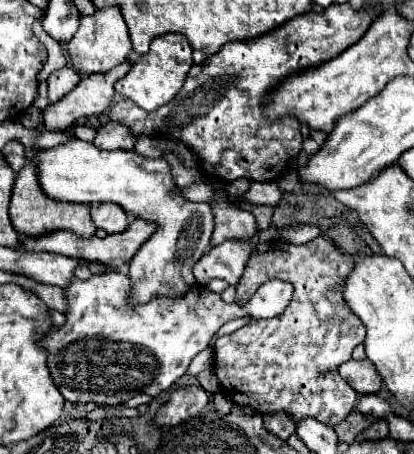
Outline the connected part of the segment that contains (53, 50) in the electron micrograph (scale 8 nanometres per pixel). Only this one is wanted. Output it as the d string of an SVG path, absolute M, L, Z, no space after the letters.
M38 20L38 22L34 24L34 34L38 36L38 40L40 40L40 42L46 46L46 50L48 50L48 60L46 60L46 64L42 66L42 70L38 72L38 82L44 82L44 80L50 76L50 72L54 72L54 70L66 66L68 60L66 60L66 56L64 56L62 46L60 46L60 44L54 44L54 40L50 40L50 36L44 32L44 28L42 28L40 22L42 22L42 20Z

